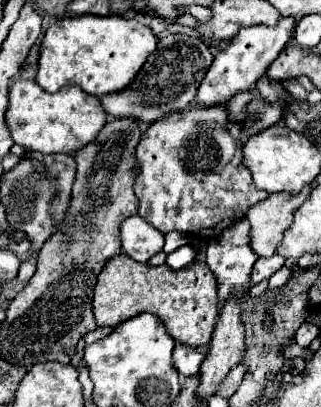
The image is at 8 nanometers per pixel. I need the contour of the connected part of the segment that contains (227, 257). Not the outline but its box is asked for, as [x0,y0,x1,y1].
[204,219,258,307]

